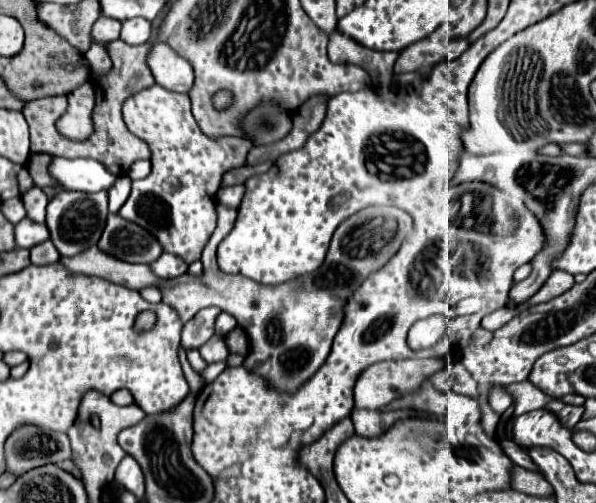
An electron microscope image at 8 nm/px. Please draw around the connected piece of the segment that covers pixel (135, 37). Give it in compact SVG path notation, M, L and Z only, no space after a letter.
M130 19L130 21L124 21L122 23L122 31L120 31L120 39L124 43L130 43L130 45L142 45L146 43L150 37L150 21L146 19Z

